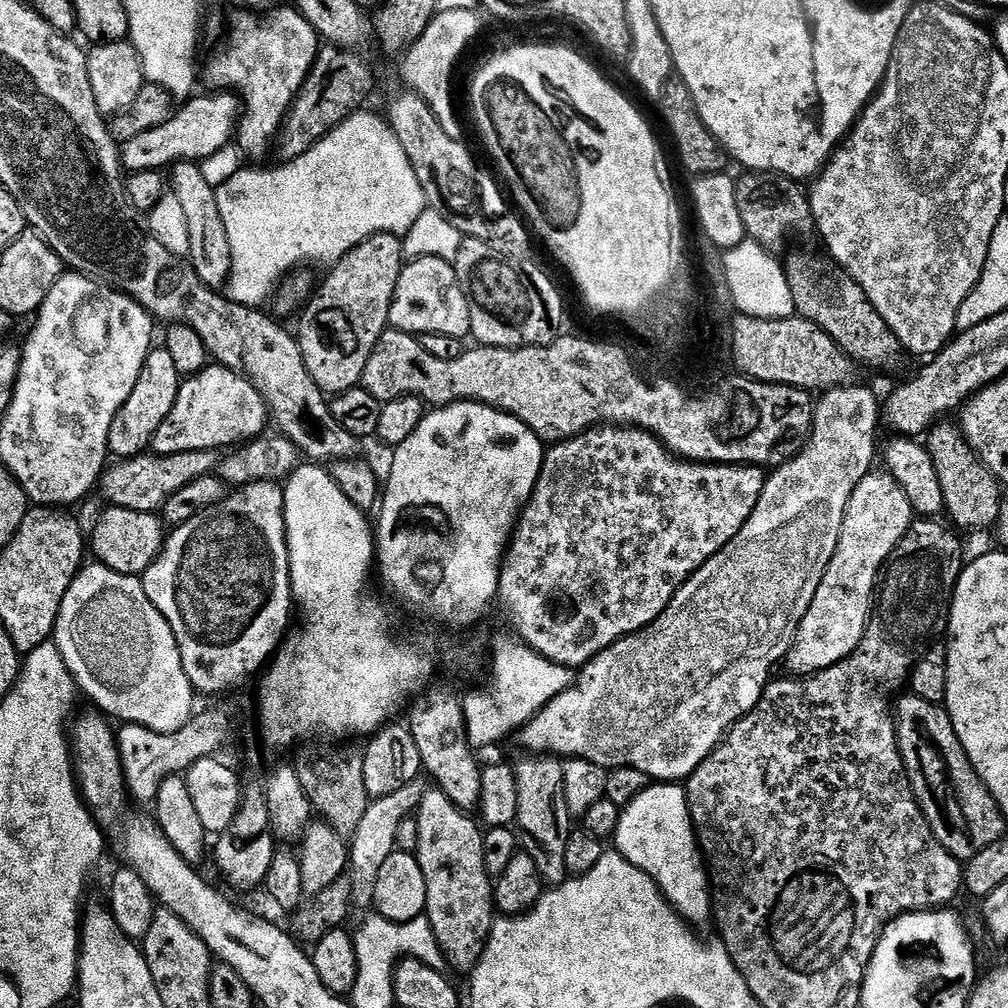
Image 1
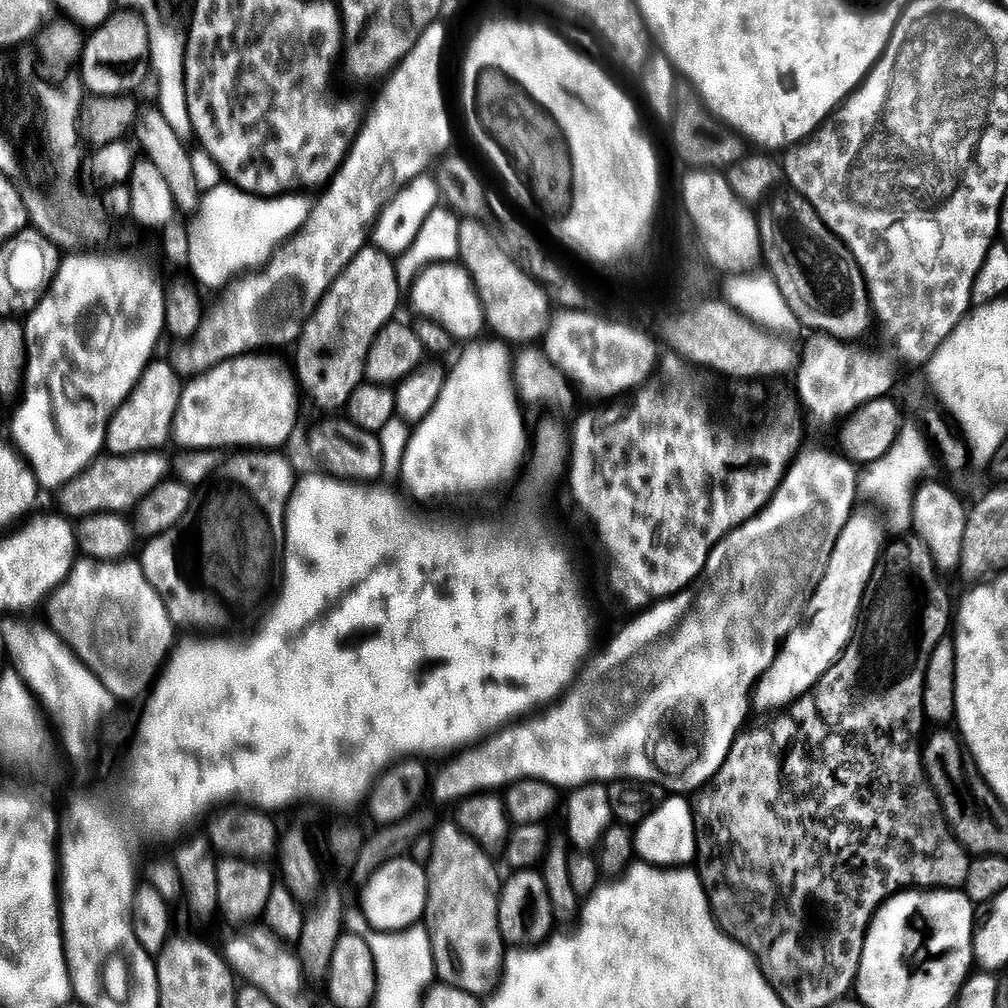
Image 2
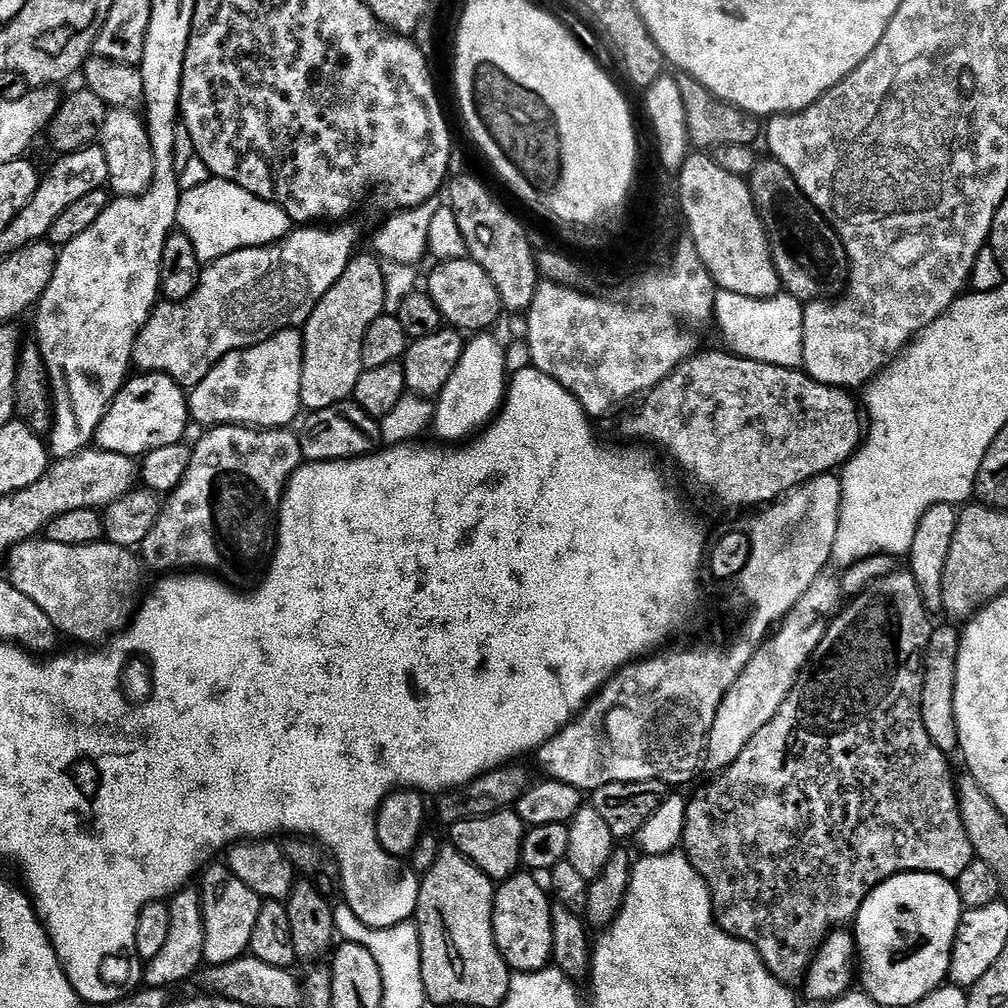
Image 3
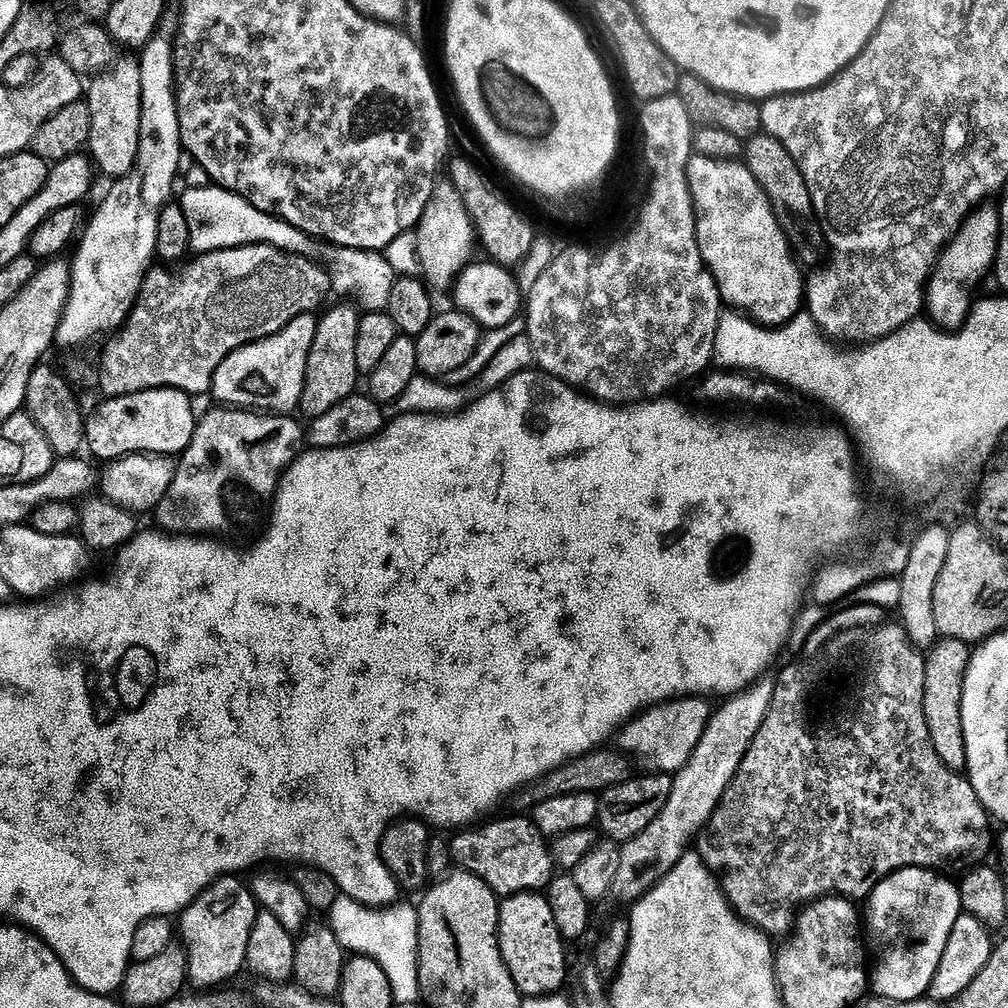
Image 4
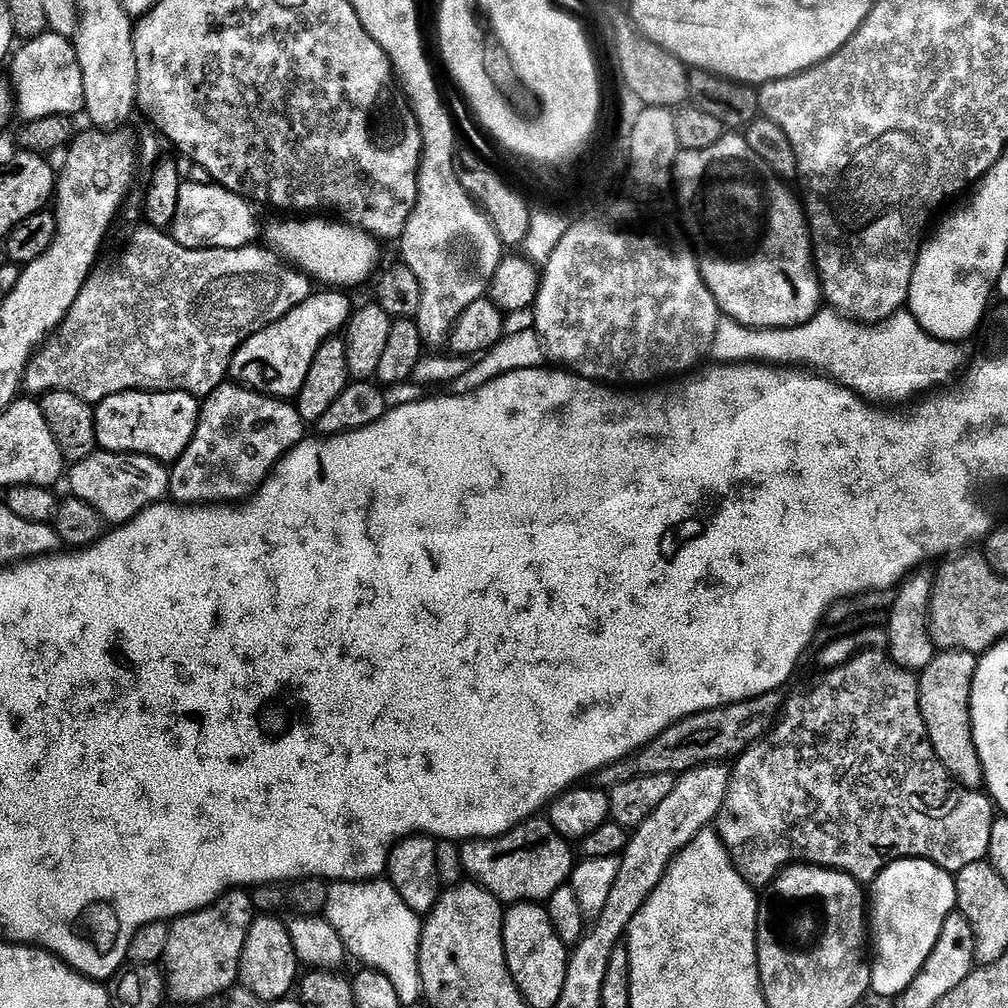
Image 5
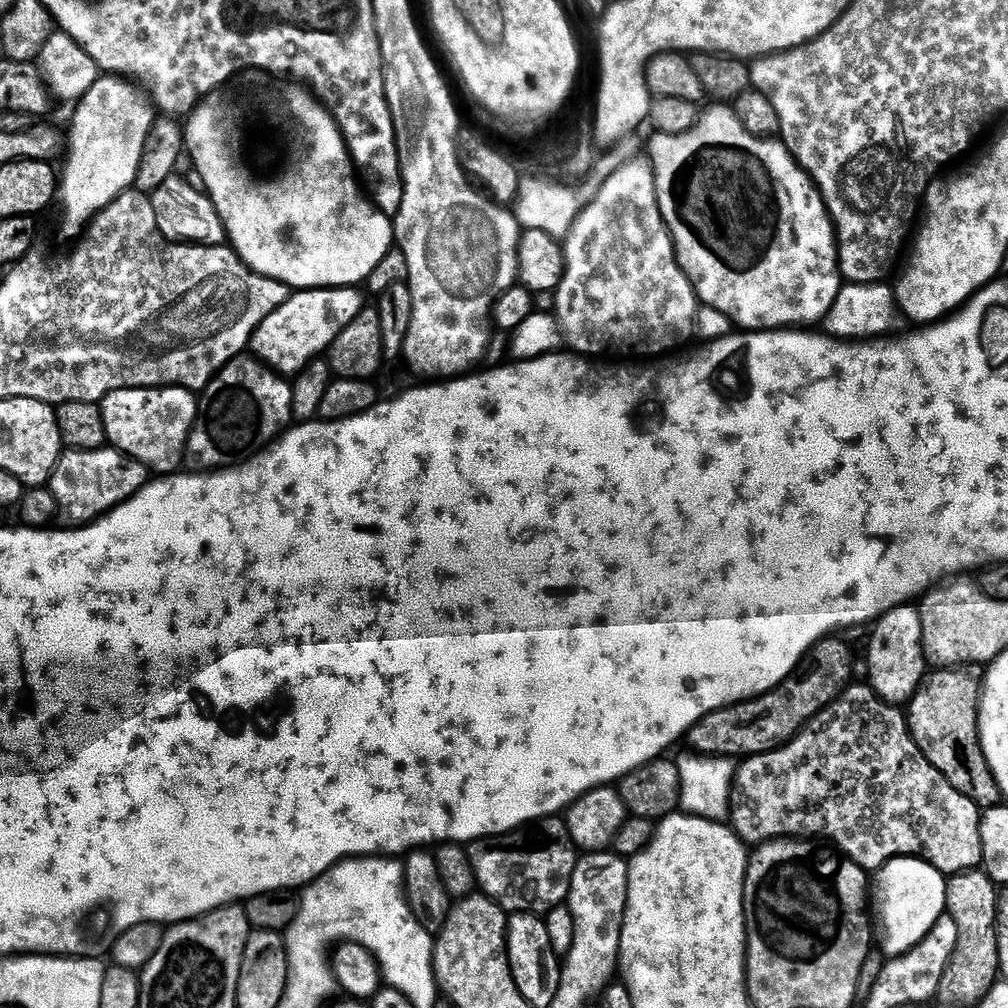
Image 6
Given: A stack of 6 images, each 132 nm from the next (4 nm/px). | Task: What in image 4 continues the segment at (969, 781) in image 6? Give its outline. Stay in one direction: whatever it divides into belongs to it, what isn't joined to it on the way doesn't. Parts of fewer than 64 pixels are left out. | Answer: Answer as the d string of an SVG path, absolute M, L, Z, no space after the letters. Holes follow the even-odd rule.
M937 639L924 661L924 713L930 730L930 742L952 772L963 773L968 767L966 734L962 730L962 694L964 676L972 661L973 649L961 640Z

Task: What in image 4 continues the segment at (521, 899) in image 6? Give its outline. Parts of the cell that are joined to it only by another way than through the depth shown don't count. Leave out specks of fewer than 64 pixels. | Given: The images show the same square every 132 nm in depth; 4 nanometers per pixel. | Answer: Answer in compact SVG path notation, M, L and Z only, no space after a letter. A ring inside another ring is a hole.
M511 814L505 820L496 820L485 828L473 827L471 830L460 830L451 837L452 858L457 869L473 872L486 886L496 892L497 897L513 896L519 892L540 892L547 889L554 875L554 852L550 847L549 837L542 835L538 826L524 814Z

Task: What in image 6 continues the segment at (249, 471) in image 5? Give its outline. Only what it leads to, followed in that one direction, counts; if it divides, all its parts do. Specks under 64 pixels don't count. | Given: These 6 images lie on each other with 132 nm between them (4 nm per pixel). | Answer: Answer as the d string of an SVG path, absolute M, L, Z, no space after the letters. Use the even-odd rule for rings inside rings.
M251 354L236 356L204 387L199 397L196 423L192 425L192 432L188 436L187 463L192 463L196 470L235 468L251 461L253 456L279 440L293 420L291 383Z

